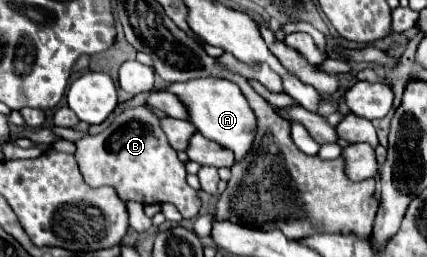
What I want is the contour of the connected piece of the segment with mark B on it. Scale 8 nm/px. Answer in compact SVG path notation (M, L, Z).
M145 107L127 109L99 135L75 141L75 159L87 185L109 185L125 203L173 203L185 219L197 215L201 201L185 181L185 167L159 127L159 119Z

